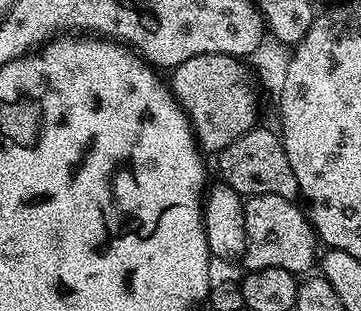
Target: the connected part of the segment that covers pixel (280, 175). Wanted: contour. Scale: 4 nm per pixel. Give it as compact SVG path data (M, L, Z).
M263 124L247 130L238 136L225 150L219 151L219 177L228 185L237 188L253 186L251 189L265 194L277 194L293 200L301 197L298 176L294 176L294 168L290 168L290 160L284 151L284 140L275 129L267 130Z

